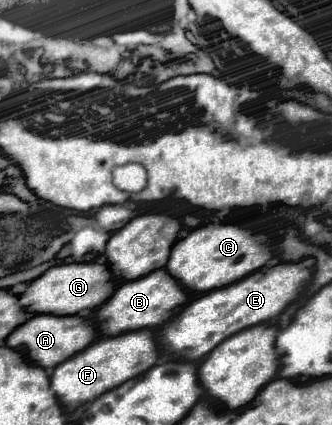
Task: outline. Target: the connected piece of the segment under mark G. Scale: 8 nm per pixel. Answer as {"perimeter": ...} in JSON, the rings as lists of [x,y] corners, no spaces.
{"perimeter":[[[69,263],[55,265],[45,271],[39,279],[35,279],[25,293],[21,293],[23,305],[27,305],[29,313],[55,313],[55,315],[77,315],[87,313],[103,305],[111,293],[115,293],[117,285],[113,281],[113,273],[105,263]]]}

